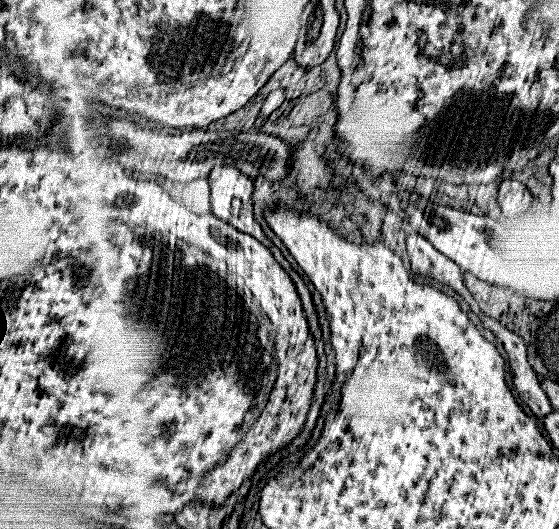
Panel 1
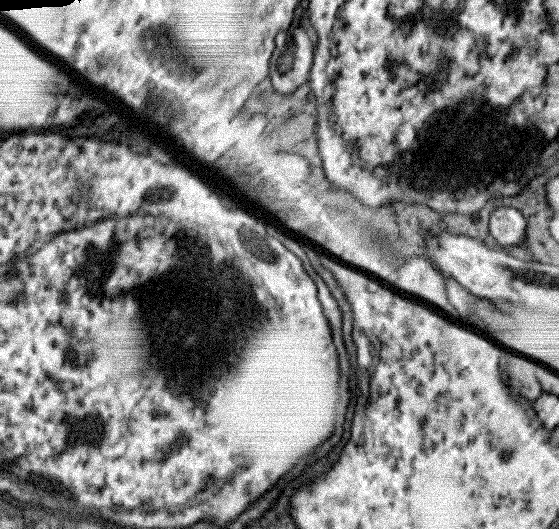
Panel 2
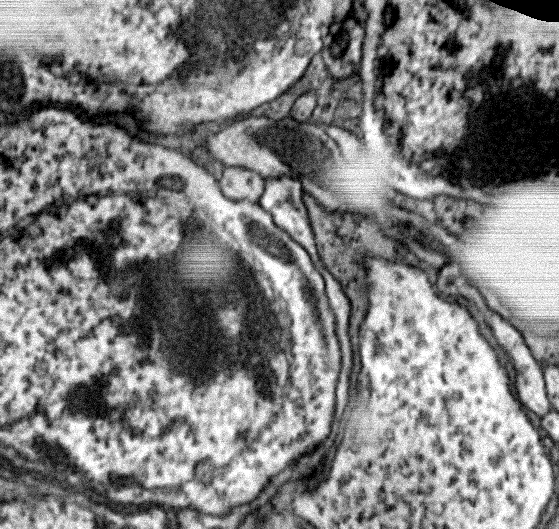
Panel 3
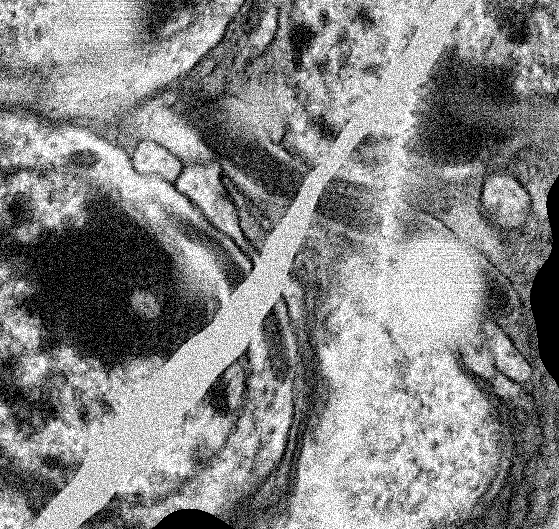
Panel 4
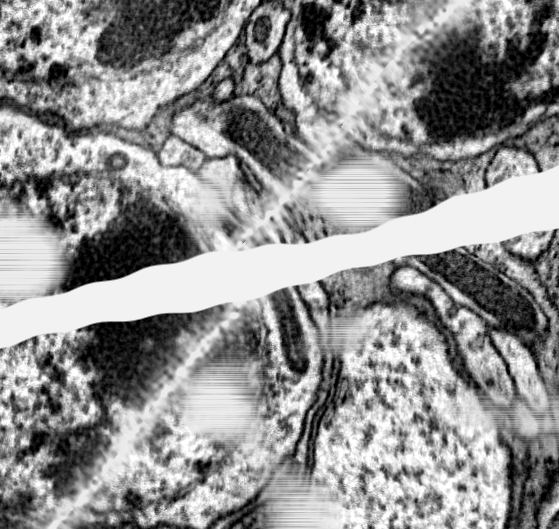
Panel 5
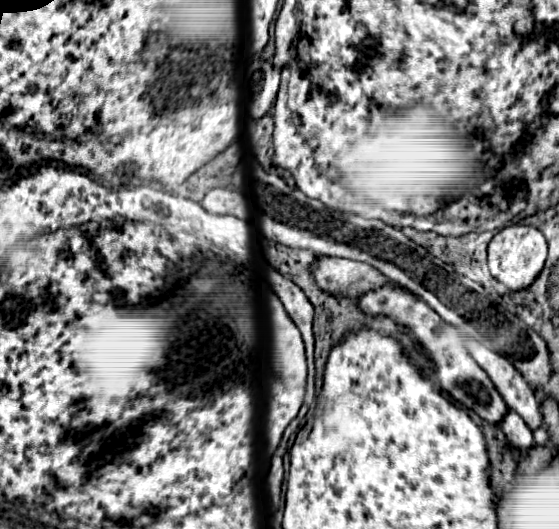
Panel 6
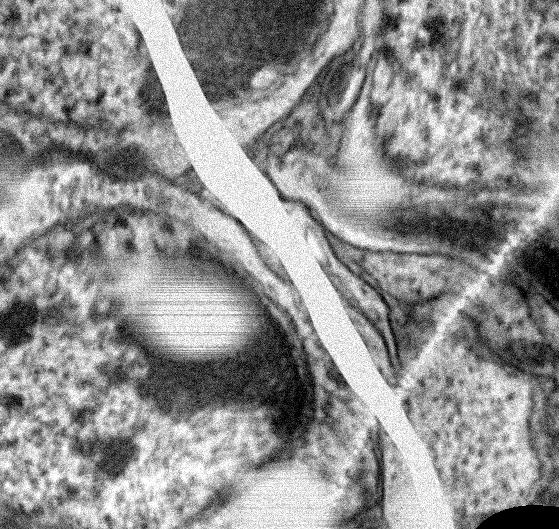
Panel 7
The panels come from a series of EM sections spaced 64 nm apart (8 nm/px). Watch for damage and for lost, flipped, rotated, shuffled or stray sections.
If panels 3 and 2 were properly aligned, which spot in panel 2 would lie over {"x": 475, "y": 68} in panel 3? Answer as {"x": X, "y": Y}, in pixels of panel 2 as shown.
{"x": 419, "y": 83}

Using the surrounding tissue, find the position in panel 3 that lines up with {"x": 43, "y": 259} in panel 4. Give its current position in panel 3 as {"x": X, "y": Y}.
{"x": 140, "y": 282}

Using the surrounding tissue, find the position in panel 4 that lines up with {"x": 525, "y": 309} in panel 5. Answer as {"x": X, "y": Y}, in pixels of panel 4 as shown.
{"x": 502, "y": 295}

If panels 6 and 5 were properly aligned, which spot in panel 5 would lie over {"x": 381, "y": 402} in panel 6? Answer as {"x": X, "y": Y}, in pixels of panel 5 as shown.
{"x": 397, "y": 389}

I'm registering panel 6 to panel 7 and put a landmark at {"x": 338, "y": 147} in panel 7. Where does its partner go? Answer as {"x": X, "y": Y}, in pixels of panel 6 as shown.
{"x": 264, "y": 152}

